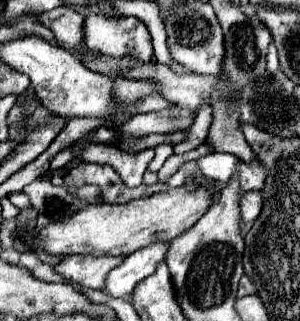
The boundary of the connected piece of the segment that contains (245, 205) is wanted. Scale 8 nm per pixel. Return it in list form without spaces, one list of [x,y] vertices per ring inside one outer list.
[[[246,192],[240,198],[240,210],[242,210],[242,226],[252,226],[254,220],[258,218],[260,210],[262,210],[262,200],[264,196],[260,192]]]

